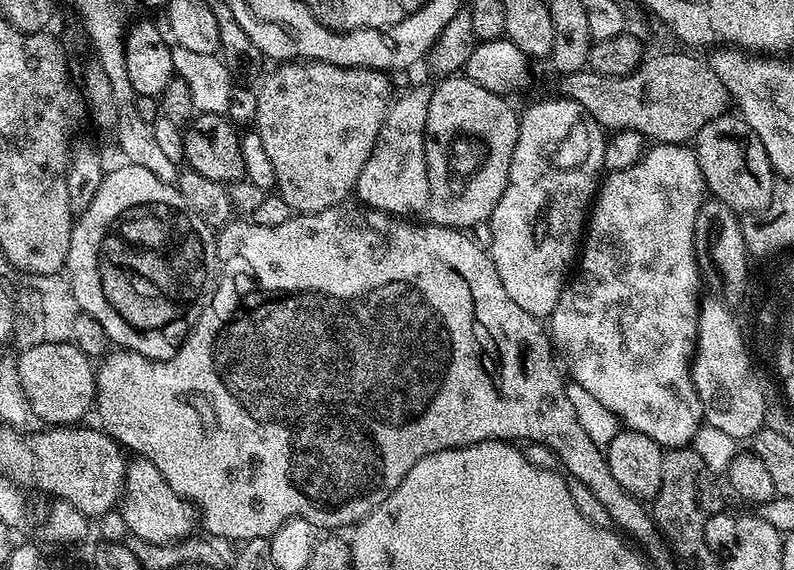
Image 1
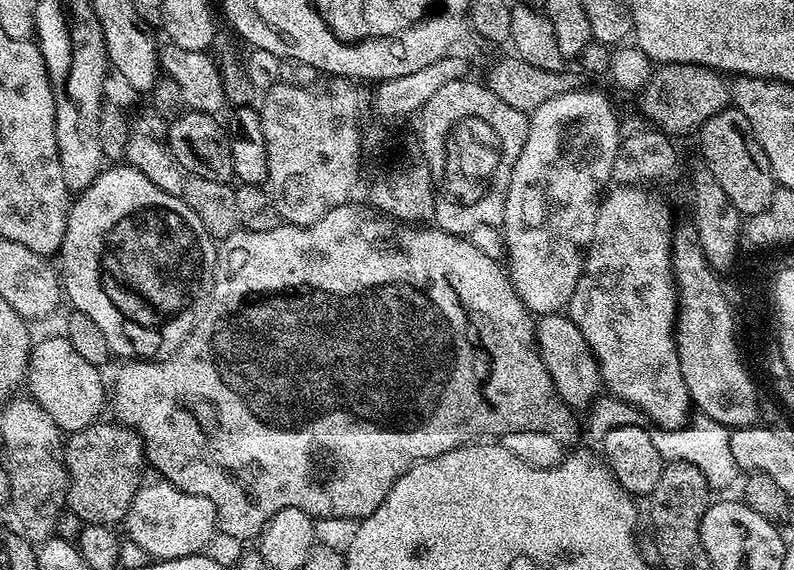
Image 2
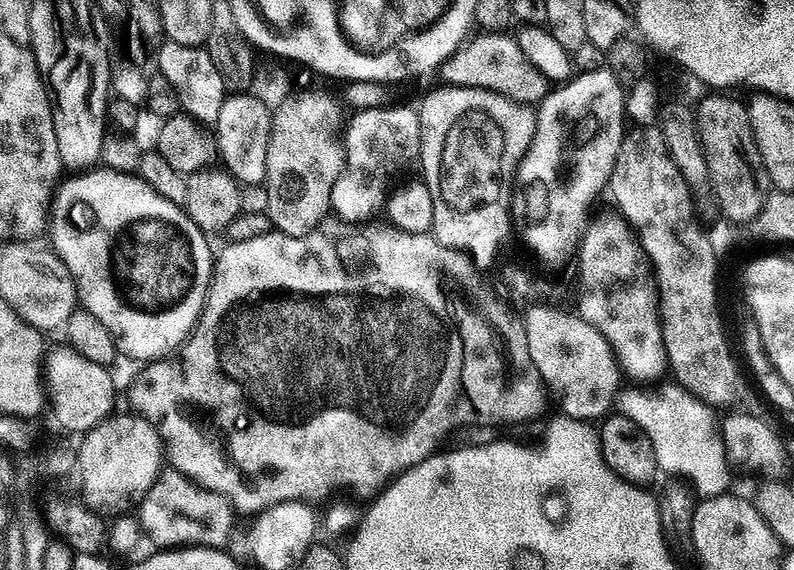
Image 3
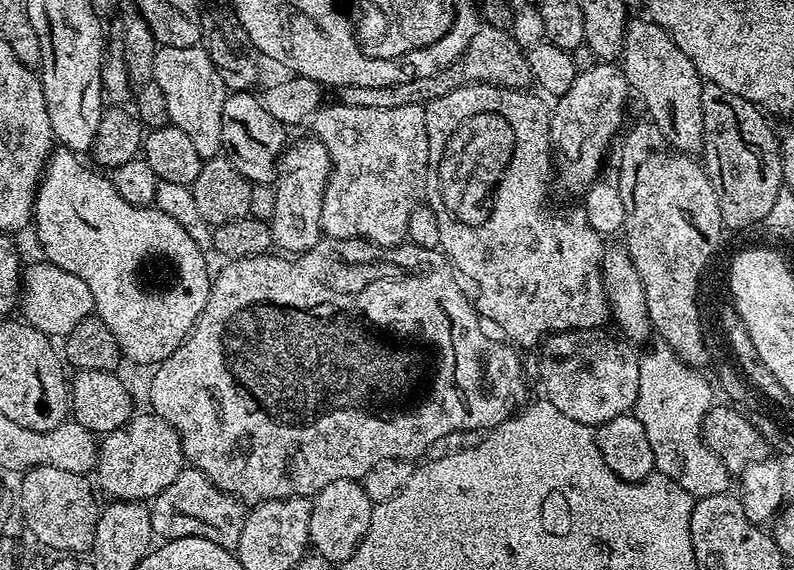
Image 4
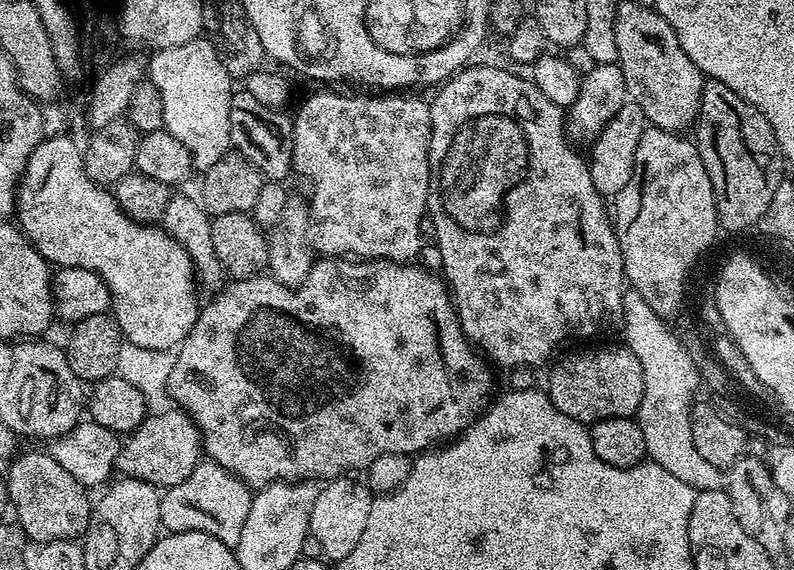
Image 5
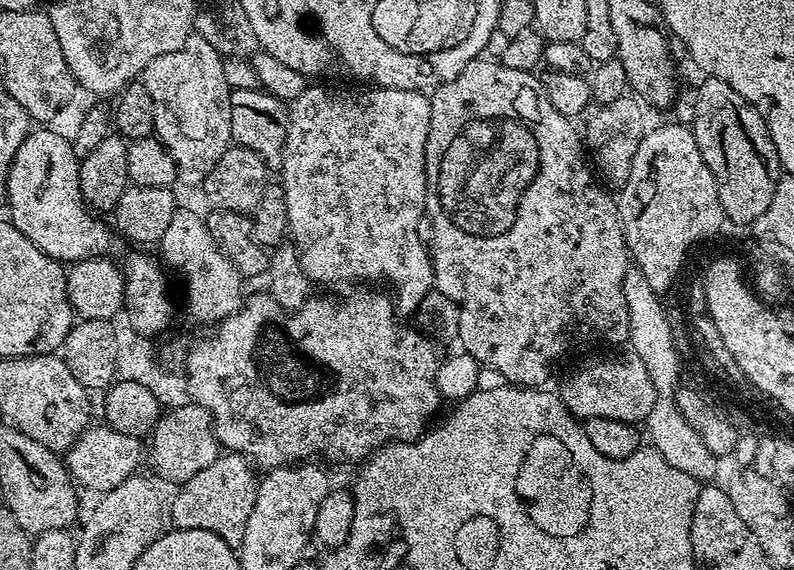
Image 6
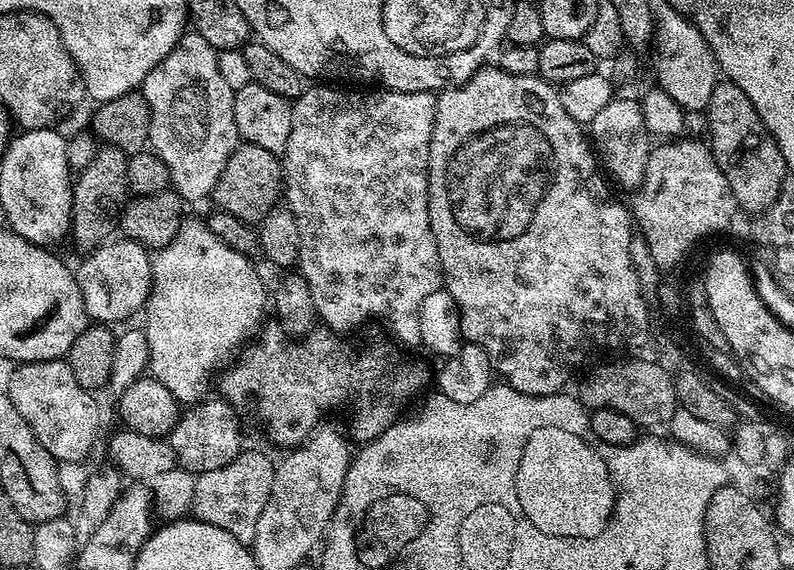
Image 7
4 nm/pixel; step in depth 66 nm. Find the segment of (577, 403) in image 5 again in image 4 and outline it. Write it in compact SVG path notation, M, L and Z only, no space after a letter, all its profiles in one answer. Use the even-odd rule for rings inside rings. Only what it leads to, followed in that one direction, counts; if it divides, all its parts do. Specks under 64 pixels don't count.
M599 329L555 332L544 338L539 349L538 378L543 397L565 414L566 418L593 428L610 418L627 415L636 405L638 392L639 353L627 341L620 340L617 343L604 334Z

